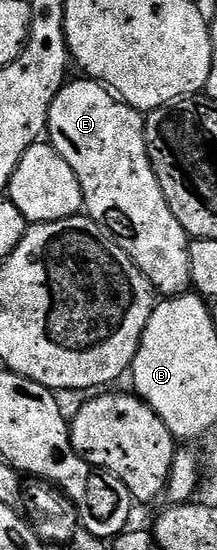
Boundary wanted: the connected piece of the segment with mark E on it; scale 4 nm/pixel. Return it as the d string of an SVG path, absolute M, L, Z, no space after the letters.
M94 79L82 80L68 80L53 99L45 130L49 143L59 152L61 159L73 167L77 183L81 183L86 216L114 237L129 259L133 259L133 263L147 276L152 289L163 295L186 294L191 289L189 238L181 223L177 223L173 211L169 211L165 195L157 183L157 175L149 163L143 134L144 114L112 93L106 85Z

